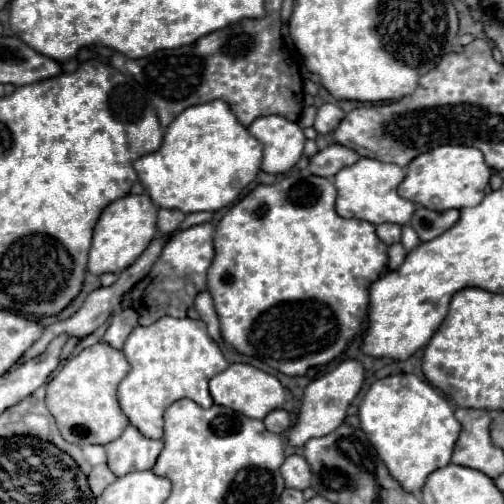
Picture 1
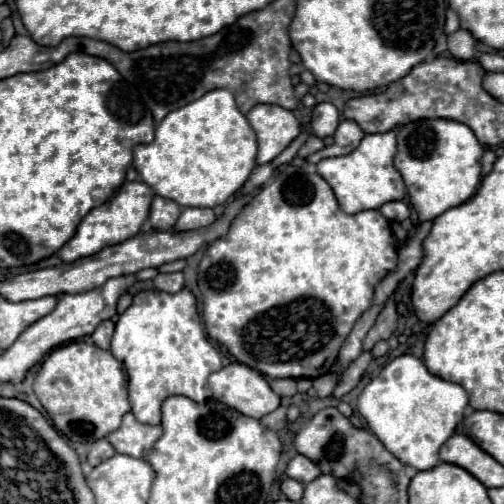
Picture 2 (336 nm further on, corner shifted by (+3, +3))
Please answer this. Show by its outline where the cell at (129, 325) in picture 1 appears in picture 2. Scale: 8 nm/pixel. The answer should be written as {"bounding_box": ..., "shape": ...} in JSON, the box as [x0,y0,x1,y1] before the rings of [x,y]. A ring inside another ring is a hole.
{"bounding_box":[92,320,114,350],"shape":[[[104,320],[102,324],[98,324],[98,328],[94,330],[92,334],[92,340],[98,348],[102,350],[108,350],[110,348],[110,338],[114,334],[114,322],[112,320]]]}

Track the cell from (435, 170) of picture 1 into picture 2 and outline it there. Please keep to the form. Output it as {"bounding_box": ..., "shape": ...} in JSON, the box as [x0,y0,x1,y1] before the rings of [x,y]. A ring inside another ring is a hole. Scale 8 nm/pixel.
{"bounding_box":[394,118,484,220],"shape":[[[446,118],[416,120],[398,128],[398,154],[394,158],[394,166],[404,178],[412,206],[416,208],[420,220],[434,220],[448,208],[464,204],[470,196],[474,196],[482,180],[482,174],[480,174],[482,154],[484,154],[484,146],[476,140],[474,132],[466,124],[456,120],[446,120]]]}

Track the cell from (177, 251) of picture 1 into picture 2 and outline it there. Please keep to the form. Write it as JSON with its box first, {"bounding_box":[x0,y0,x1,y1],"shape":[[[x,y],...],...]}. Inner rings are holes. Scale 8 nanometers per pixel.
{"bounding_box":[174,208,216,230],"shape":[[[184,208],[174,230],[196,230],[196,228],[212,224],[214,220],[216,216],[212,208]]]}

